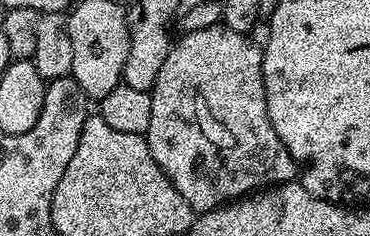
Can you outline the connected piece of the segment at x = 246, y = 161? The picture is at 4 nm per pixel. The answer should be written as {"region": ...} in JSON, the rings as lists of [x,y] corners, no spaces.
{"region":[[[223,23],[203,27],[203,31],[191,31],[181,35],[181,38],[174,40],[169,47],[167,60],[164,61],[162,69],[159,71],[159,79],[155,79],[151,90],[151,127],[143,134],[145,142],[151,147],[151,155],[155,163],[175,183],[175,191],[187,199],[187,203],[193,209],[194,214],[200,215],[217,209],[226,203],[232,203],[254,191],[260,191],[266,187],[274,185],[284,185],[287,181],[297,181],[299,177],[299,166],[297,160],[283,147],[283,139],[275,135],[275,127],[271,127],[271,119],[267,115],[267,99],[265,98],[265,88],[263,87],[263,59],[261,58],[263,49],[260,44],[253,42],[252,36],[231,31]]]}

